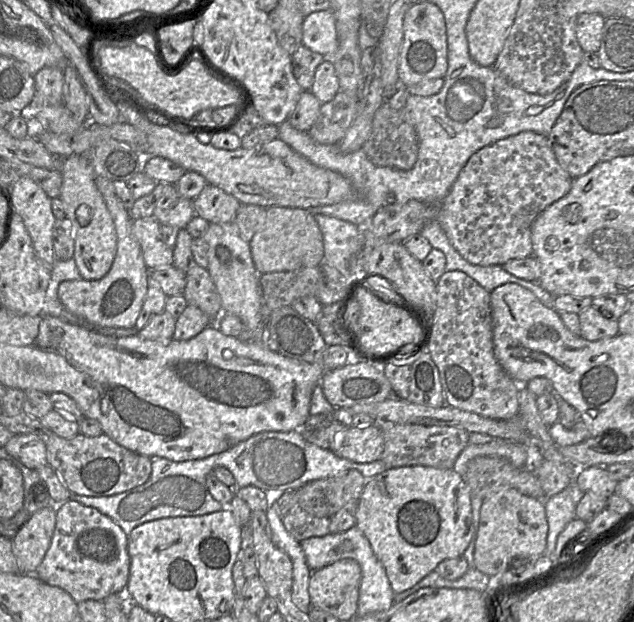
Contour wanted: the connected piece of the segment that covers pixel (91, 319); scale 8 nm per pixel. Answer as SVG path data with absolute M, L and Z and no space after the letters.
M96 175L95 183L116 229L116 255L111 269L103 278L94 281L84 279L63 281L58 287L58 298L68 312L92 328L133 328L147 294L150 270L145 265L140 245L133 235L133 219L117 196L113 181L105 176Z

